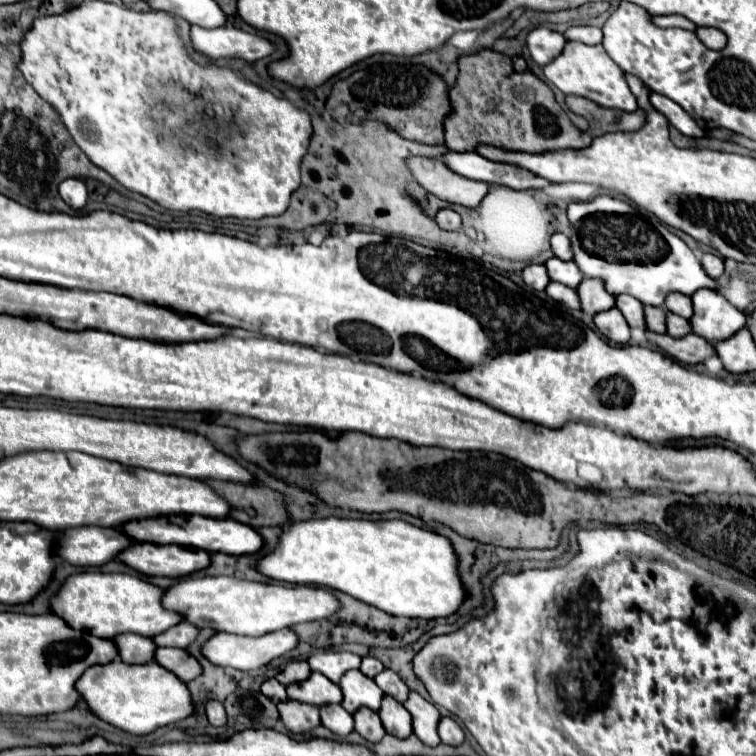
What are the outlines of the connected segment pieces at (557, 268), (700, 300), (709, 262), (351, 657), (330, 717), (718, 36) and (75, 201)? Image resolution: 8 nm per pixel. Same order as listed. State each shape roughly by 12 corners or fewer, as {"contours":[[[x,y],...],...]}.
{"contours":[[[573,260],[545,262],[553,282],[577,288],[583,278]],[[719,292],[693,296],[691,328],[709,342],[733,336],[747,316]],[[703,254],[701,264],[711,278],[723,274],[723,260]],[[317,652],[309,666],[337,684],[361,666],[351,652]],[[341,704],[321,706],[321,724],[345,738],[353,716]],[[697,28],[699,40],[711,50],[727,44],[725,34],[715,28]],[[67,178],[59,194],[73,210],[89,198],[85,182]]]}

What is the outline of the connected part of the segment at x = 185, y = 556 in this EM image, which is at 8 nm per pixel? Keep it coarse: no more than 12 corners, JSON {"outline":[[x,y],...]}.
{"outline":[[137,542],[119,560],[147,576],[181,578],[211,564],[205,550]]}

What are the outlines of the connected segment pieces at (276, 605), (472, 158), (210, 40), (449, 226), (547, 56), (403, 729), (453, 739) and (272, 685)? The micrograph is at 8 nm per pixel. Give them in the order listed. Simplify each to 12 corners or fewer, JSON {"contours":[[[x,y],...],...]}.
{"contours":[[[183,578],[167,610],[219,632],[263,636],[325,620],[319,586]],[[447,150],[443,162],[457,174],[515,190],[549,182],[513,164],[477,152]],[[191,26],[191,42],[211,60],[253,62],[273,52],[265,38],[225,26]],[[439,210],[435,222],[443,230],[461,230],[455,210]],[[545,26],[527,34],[527,48],[539,66],[559,56],[565,38]],[[385,696],[379,710],[387,734],[407,738],[411,714]],[[441,718],[441,742],[459,746],[465,738],[453,718]],[[275,678],[261,684],[261,692],[271,700],[287,700],[285,686]]]}

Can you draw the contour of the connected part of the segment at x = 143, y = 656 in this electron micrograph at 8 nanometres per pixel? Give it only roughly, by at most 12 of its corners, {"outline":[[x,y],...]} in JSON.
{"outline":[[141,634],[115,636],[127,664],[155,660],[155,642]]}

